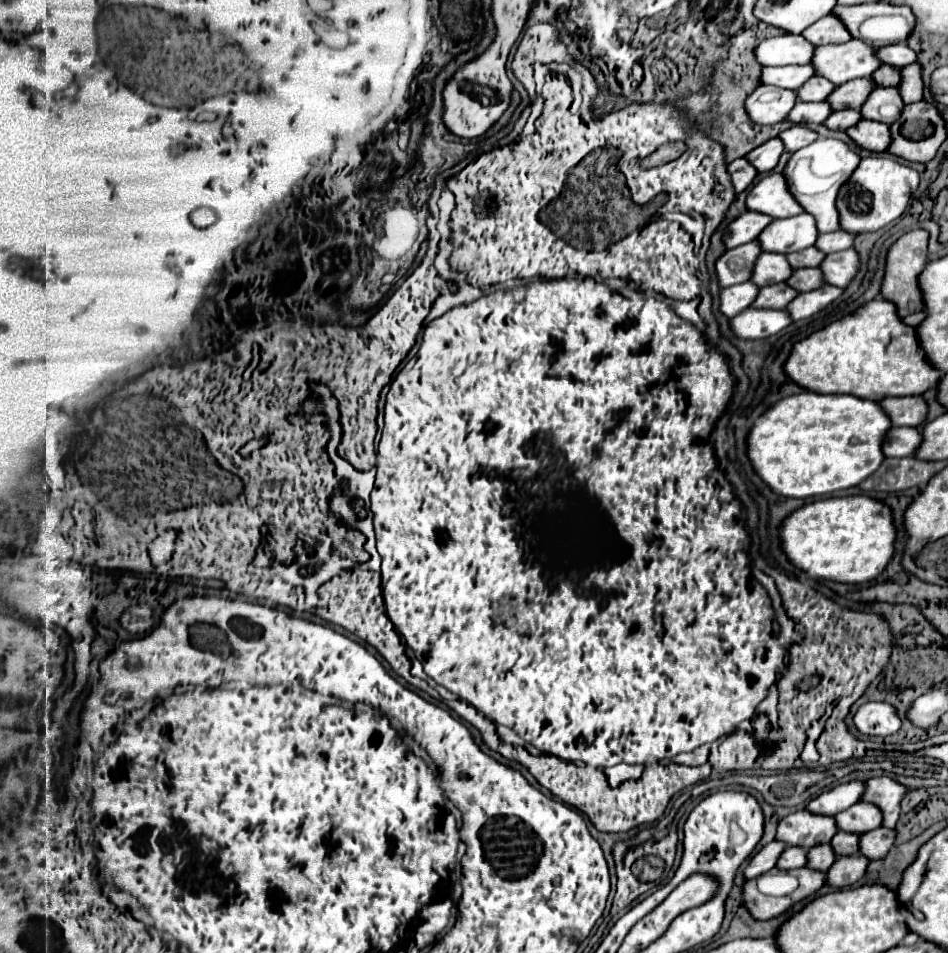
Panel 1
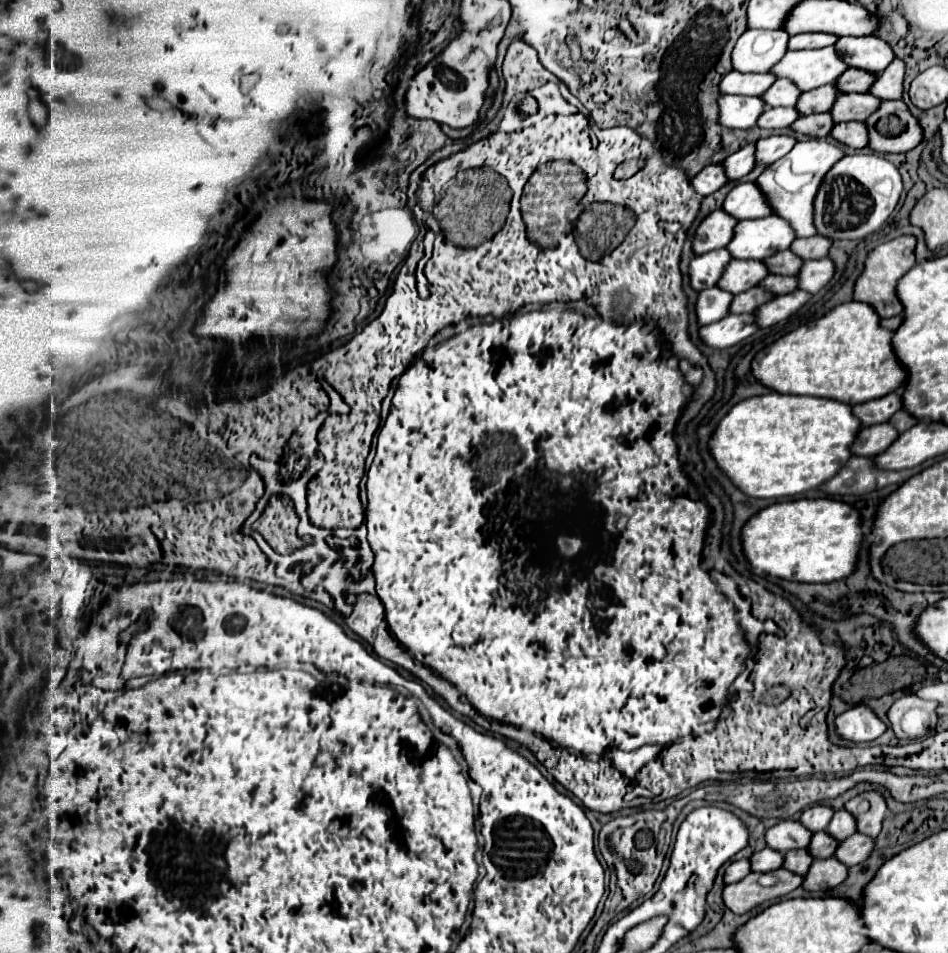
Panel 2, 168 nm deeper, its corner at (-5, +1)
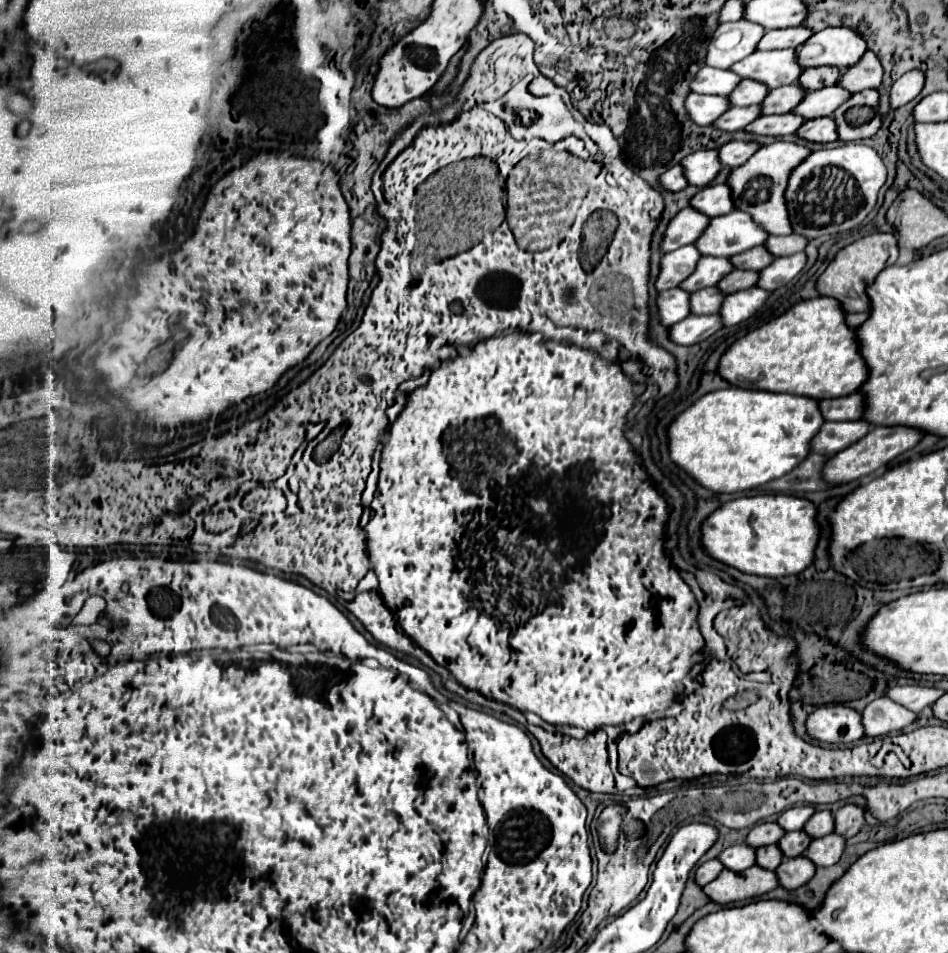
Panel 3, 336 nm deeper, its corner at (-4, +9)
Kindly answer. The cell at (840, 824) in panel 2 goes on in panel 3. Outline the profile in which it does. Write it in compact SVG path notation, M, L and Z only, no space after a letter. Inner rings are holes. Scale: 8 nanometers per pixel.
M822 810L822 812L816 812L804 826L804 830L812 836L812 838L822 838L826 834L832 834L836 828L836 822L834 822L834 812L830 810Z

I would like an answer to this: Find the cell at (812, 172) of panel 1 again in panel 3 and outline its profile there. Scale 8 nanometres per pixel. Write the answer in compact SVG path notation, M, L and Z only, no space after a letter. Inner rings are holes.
M776 140L774 144L762 146L746 164L734 168L730 178L728 178L736 208L752 214L752 218L758 224L762 224L770 234L792 234L794 230L792 230L792 222L788 220L788 206L784 202L784 186L788 186L788 174L792 174L792 170L798 166L798 162L804 162L804 158L808 158L810 152L812 150L808 146L802 146L802 144L796 144L796 142L784 142L784 140Z

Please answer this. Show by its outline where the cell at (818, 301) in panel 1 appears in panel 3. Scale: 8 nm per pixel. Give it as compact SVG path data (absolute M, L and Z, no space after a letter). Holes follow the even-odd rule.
M758 286L728 294L720 310L724 318L724 326L734 326L752 318L768 302L768 298L770 298L770 292L758 290Z

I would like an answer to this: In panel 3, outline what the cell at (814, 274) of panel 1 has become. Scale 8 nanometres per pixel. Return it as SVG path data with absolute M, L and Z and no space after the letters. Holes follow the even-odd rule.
M732 270L724 280L720 280L718 288L722 292L728 292L728 294L740 292L740 290L756 286L756 278L760 278L758 272L752 272L752 270Z

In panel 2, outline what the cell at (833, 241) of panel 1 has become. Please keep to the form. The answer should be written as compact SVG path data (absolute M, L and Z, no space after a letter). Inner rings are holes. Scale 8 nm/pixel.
M817 234L817 236L811 236L811 238L795 240L789 250L795 256L799 256L801 260L813 260L813 258L825 258L829 246L831 246L831 240L829 238L821 238Z

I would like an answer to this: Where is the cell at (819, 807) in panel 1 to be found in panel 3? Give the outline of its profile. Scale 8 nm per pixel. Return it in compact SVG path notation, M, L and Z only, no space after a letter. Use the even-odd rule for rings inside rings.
M794 806L788 808L780 818L778 824L784 826L784 830L802 830L804 822L808 822L808 818L812 818L812 814L816 812L814 806Z

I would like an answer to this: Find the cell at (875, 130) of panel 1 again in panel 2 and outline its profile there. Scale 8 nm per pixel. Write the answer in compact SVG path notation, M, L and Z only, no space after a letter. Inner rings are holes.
M841 122L835 124L829 132L831 138L835 138L837 142L851 146L851 148L865 148L867 142L867 130L863 122Z

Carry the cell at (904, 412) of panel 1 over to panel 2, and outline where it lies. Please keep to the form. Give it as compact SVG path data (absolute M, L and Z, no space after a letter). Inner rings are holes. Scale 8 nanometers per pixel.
M891 392L891 394L885 394L885 396L877 398L877 400L855 404L851 408L851 412L853 412L855 418L859 418L861 426L871 426L871 424L887 422L899 408L901 408L899 392L897 394Z

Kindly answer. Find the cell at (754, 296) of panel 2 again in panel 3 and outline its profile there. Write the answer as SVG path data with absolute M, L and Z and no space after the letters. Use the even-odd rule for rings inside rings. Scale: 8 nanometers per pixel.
M716 286L694 292L692 300L690 300L692 314L716 314L716 312L720 312L720 302L724 302L726 296L728 294L720 292Z

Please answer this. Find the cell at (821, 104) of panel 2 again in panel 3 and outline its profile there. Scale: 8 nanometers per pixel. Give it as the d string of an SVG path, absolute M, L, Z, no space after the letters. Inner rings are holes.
M800 84L792 86L780 86L768 94L768 98L762 104L762 114L786 114L792 112L792 106L804 98L804 88Z

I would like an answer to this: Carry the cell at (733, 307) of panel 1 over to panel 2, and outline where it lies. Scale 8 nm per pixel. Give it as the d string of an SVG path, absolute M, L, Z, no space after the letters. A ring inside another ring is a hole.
M707 288L701 290L697 294L697 302L695 302L695 314L697 314L697 322L709 324L709 322L717 322L721 318L725 318L729 314L729 298L733 298L733 294L725 294L723 290L717 288Z

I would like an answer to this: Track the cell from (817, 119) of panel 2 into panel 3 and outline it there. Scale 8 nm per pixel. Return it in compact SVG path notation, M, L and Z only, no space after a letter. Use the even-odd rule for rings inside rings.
M780 114L780 116L764 116L758 118L756 122L748 124L748 132L754 134L770 134L770 136L784 136L784 134L794 134L802 124L804 124L804 116L800 114Z

